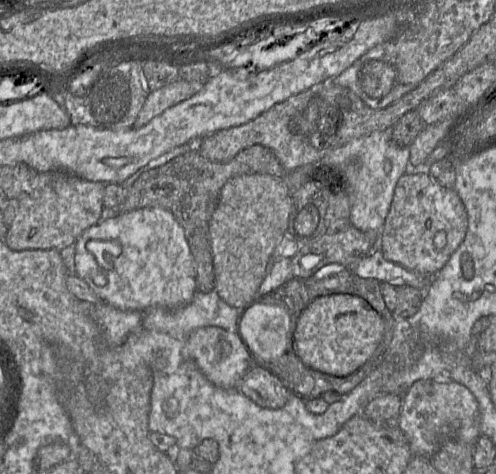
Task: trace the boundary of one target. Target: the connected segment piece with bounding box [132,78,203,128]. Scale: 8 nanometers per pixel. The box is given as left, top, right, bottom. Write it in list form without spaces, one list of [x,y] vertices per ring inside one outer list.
[[[179,78],[155,91],[151,91],[132,127],[144,126],[167,108],[196,94],[202,87],[203,84],[197,81],[186,81]]]

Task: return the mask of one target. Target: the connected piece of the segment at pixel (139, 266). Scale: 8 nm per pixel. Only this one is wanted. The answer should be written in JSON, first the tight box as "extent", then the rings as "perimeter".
{"extent":[74,208,197,310],"perimeter":[[[163,208],[109,213],[76,239],[74,251],[74,274],[84,280],[103,303],[119,310],[176,309],[191,302],[197,291],[195,262],[184,229],[173,214]]]}

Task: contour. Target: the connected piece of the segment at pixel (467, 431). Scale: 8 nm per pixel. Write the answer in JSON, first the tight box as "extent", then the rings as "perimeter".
{"extent":[398,380,480,458],"perimeter":[[[420,380],[410,387],[402,399],[398,428],[406,436],[413,456],[430,458],[448,440],[475,445],[480,437],[477,400],[471,391],[461,384]]]}

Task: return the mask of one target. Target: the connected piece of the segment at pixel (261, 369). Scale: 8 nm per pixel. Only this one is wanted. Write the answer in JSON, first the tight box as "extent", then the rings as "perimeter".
{"extent":[237,365,290,409],"perimeter":[[[252,365],[237,384],[237,389],[260,407],[280,409],[288,401],[290,390],[265,366]]]}

